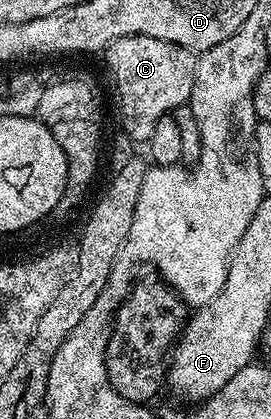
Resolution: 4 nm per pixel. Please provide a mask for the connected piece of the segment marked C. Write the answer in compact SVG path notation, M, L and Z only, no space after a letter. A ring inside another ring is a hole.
M128 35L113 39L103 58L117 82L124 134L141 145L148 144L156 123L165 115L172 115L179 105L188 103L195 85L198 56L178 43L159 41L159 37Z

